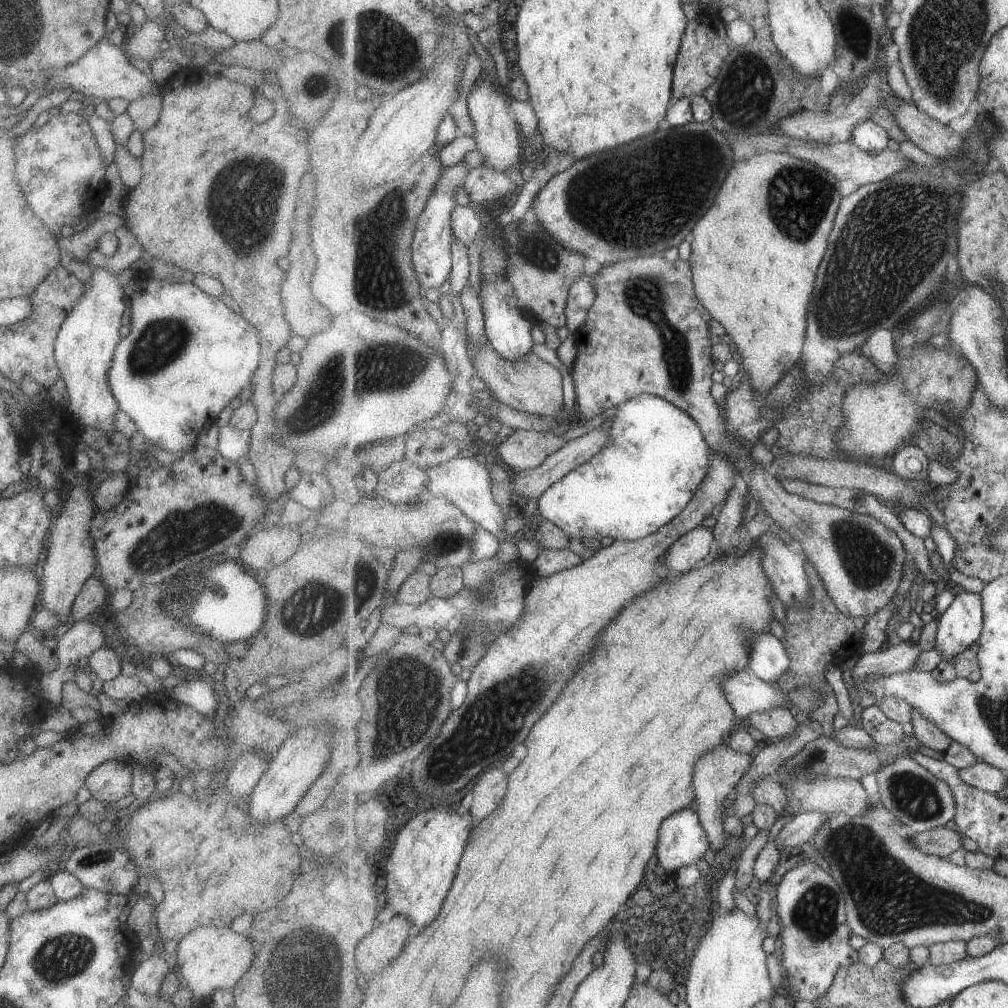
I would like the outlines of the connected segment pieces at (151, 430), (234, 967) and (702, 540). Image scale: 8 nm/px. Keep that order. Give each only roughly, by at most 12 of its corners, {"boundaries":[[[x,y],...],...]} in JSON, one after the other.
{"boundaries":[[[134,274],[107,381],[152,451],[196,447],[258,330],[195,281]],[[195,928],[175,971],[193,1000],[232,991],[254,960],[251,938]],[[697,527],[668,552],[666,564],[691,571],[713,557],[717,529]]]}

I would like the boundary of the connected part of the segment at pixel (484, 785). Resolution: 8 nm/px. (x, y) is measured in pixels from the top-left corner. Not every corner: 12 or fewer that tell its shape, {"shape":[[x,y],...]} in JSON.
{"shape":[[497,765],[472,790],[476,824],[504,802],[508,776]]}

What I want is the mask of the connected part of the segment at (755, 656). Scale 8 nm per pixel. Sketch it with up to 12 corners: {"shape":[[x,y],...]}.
{"shape":[[771,632],[752,634],[750,668],[778,684],[792,666]]}

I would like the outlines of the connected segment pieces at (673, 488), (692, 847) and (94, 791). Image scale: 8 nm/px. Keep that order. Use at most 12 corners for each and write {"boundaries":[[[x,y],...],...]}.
{"boundaries":[[[646,393],[538,512],[572,538],[646,538],[688,508],[713,445]],[[697,807],[664,820],[657,856],[668,875],[710,848]],[[106,760],[85,785],[113,804],[131,793],[131,765]]]}

